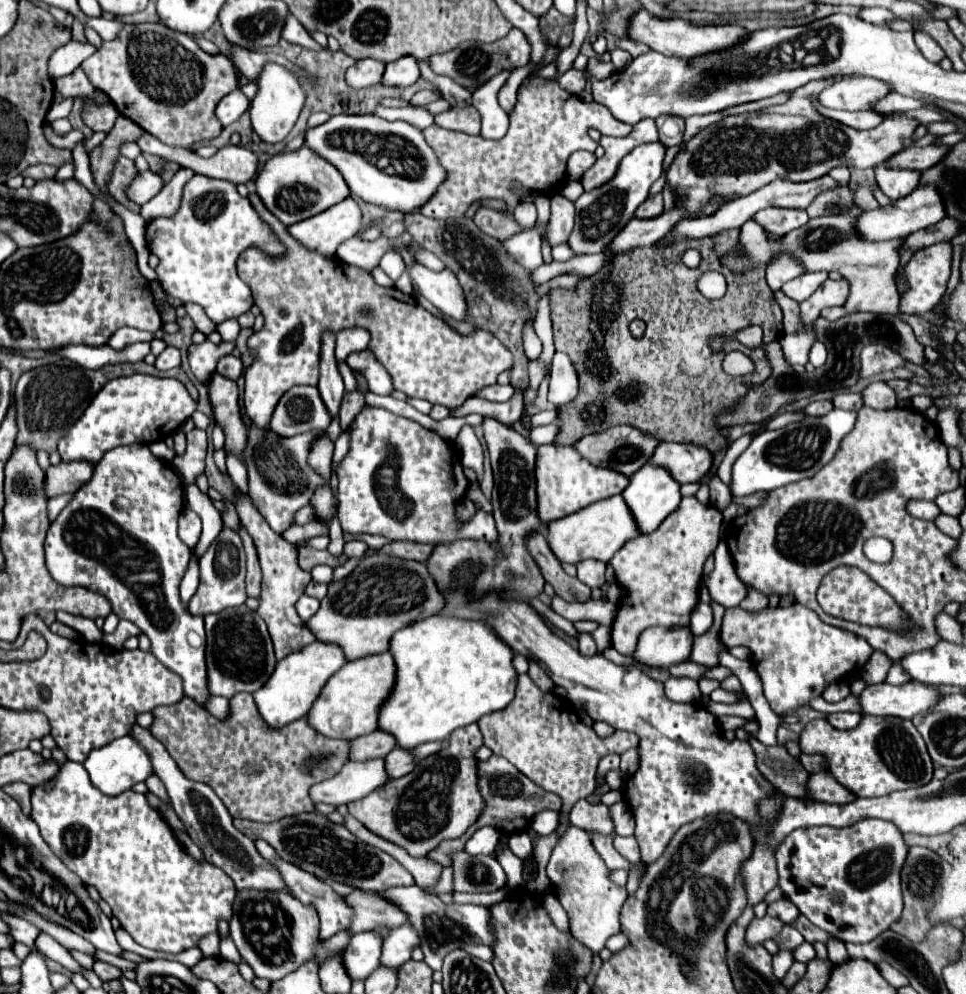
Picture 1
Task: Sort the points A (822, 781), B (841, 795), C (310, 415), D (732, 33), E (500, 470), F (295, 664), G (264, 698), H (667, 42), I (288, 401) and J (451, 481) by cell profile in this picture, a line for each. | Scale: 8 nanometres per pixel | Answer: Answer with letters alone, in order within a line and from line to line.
A B
C I
D H
E
F G
J

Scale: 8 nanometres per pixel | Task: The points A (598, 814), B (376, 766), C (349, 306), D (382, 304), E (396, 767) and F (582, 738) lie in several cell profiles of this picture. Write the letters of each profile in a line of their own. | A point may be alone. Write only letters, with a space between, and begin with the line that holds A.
A
B
C D
E
F

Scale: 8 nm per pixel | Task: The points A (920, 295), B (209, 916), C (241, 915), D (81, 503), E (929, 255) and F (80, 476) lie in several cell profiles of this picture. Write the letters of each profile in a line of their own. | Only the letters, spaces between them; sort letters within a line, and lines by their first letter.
A E
B
C
D
F

